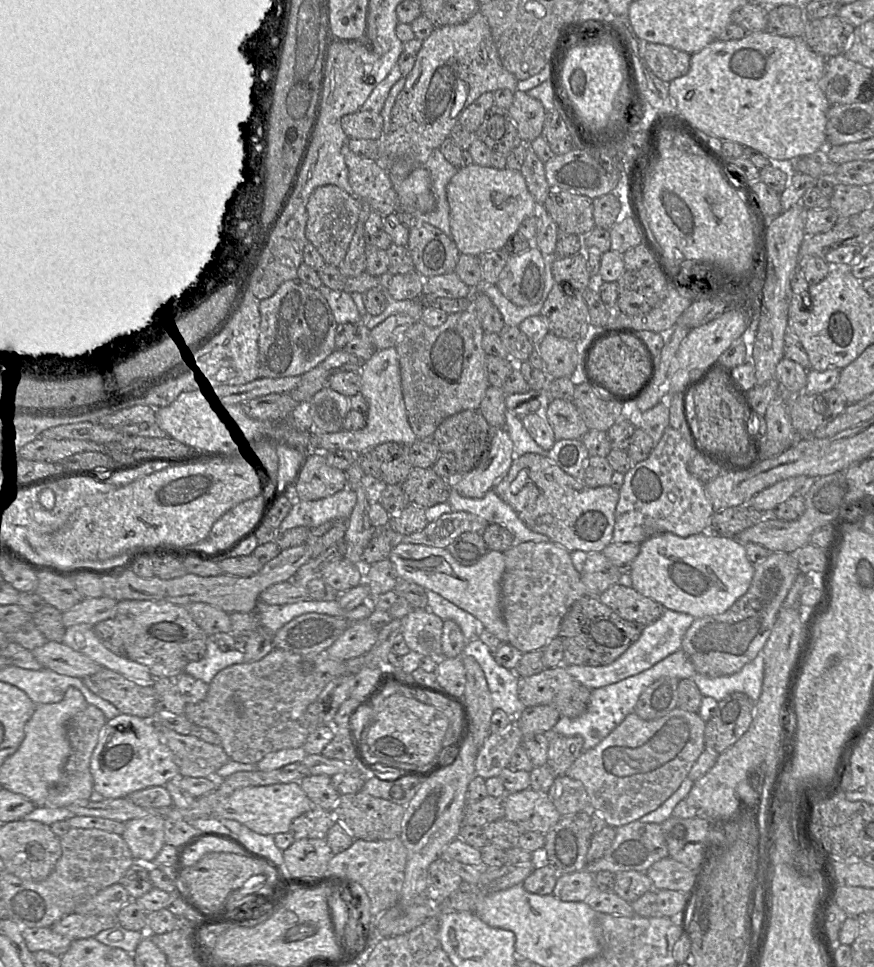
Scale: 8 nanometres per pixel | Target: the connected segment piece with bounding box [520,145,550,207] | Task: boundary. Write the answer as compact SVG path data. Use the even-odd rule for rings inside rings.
M527 145L527 153L520 170L526 185L538 207L542 207L549 192L550 185L546 179L545 163Z

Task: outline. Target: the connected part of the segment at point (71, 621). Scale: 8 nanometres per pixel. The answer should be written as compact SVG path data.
M109 597L83 598L71 609L62 612L62 622L65 628L76 624L95 625L113 616L119 601Z

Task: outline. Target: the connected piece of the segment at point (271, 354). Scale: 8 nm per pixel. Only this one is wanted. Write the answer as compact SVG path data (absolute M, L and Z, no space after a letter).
M299 278L282 283L271 297L261 300L260 314L259 378L301 376L318 366L336 349L335 333L338 324L332 309L319 289Z

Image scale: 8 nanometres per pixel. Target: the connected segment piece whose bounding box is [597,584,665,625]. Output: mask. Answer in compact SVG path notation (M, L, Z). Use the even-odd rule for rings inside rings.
M614 584L597 597L621 618L648 625L660 618L664 607L632 587Z

